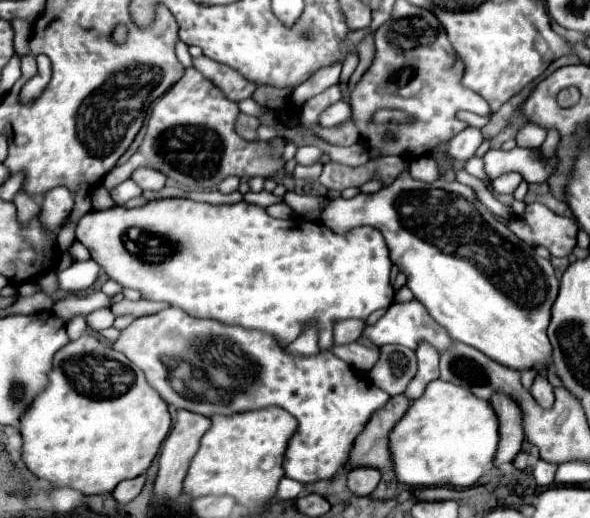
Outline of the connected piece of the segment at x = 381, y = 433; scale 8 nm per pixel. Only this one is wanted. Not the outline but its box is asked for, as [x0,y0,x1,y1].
[344,395,410,471]

